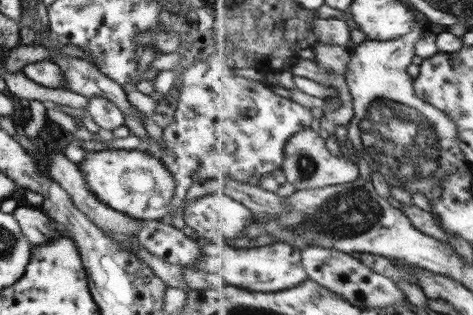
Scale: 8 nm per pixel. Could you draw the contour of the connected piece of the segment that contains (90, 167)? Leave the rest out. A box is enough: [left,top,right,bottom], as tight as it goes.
[78,149,175,220]

